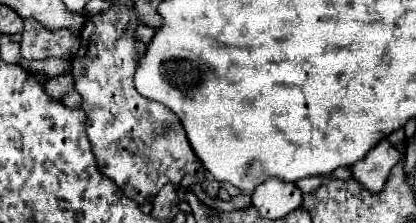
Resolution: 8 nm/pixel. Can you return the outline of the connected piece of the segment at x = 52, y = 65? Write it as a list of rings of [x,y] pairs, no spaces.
[[[20,59],[20,65],[30,73],[44,71],[48,77],[58,77],[58,75],[70,73],[70,67],[72,67],[70,61],[66,61],[66,59],[48,59],[48,61],[26,61],[26,59]]]

